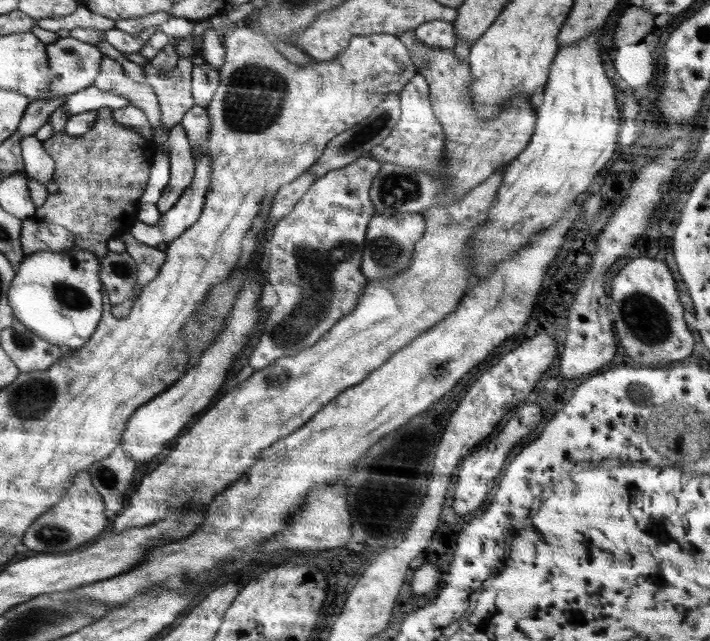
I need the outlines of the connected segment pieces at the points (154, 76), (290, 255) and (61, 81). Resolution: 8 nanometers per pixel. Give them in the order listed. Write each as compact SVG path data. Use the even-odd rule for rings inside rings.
M193 55L180 57L174 68L163 75L155 73L150 63L142 66L144 81L152 86L159 97L161 121L169 130L189 112L195 110L194 99L191 91L191 74L194 64Z
M367 155L348 166L330 170L325 176L317 178L304 196L294 204L294 208L272 230L267 244L265 269L267 280L278 295L278 303L266 310L262 334L248 362L256 371L275 360L294 356L305 348L310 348L341 318L356 308L365 286L369 283L362 274L361 265L366 229L372 215L376 214L370 201L370 188L380 169L381 163Z
M68 36L46 45L50 99L92 86L103 54L96 45Z

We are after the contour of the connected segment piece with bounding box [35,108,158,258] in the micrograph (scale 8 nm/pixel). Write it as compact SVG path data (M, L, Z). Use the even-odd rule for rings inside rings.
M100 108L93 128L80 137L67 136L65 133L42 139L44 149L55 162L52 181L56 182L58 192L48 195L39 207L35 217L45 223L58 224L68 228L73 234L74 248L90 252L96 258L104 257L109 252L107 243L119 233L129 231L138 220L138 200L147 188L151 164L158 152L156 144L135 131L117 124L113 118L112 108Z

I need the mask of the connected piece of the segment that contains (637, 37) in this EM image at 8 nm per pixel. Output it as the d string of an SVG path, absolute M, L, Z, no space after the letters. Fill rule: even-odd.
M628 7L622 12L618 25L615 28L615 50L642 40L649 39L654 32L656 15L646 11L644 7Z

